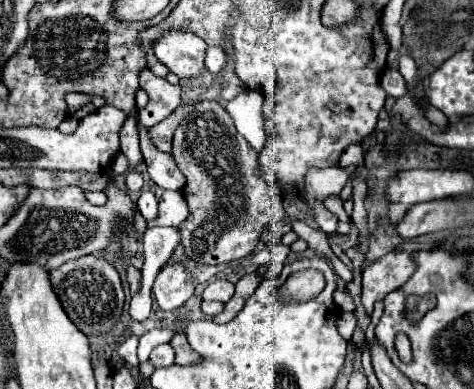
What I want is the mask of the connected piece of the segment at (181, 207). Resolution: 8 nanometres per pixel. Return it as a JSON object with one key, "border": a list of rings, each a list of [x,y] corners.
{"border":[[[165,191],[161,197],[161,215],[149,225],[173,225],[179,227],[189,215],[183,191]]]}

